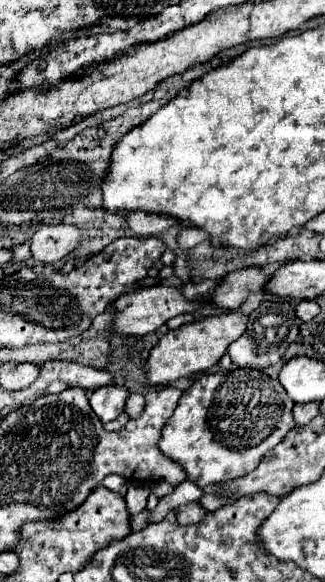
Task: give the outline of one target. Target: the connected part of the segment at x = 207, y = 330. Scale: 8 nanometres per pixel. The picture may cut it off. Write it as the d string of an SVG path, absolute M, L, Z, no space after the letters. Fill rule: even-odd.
M233 311L233 313L211 315L191 325L181 325L177 329L169 329L147 357L147 373L145 373L147 383L149 385L169 385L177 381L179 377L197 377L199 373L219 363L227 347L245 333L245 327L247 327L247 315Z

